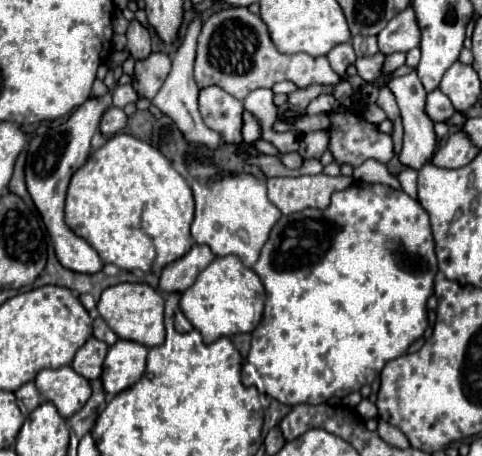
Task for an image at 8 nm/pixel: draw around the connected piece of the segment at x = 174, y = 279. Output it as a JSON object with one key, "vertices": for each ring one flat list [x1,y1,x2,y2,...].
{"vertices":[[194,244,190,248,190,252,186,252,182,258,178,258,176,262,168,264,162,274,160,274,160,292,166,294,182,294,186,288,190,288,194,284,194,280,198,278,198,274,214,260,214,254,210,252,208,246,200,246]]}

